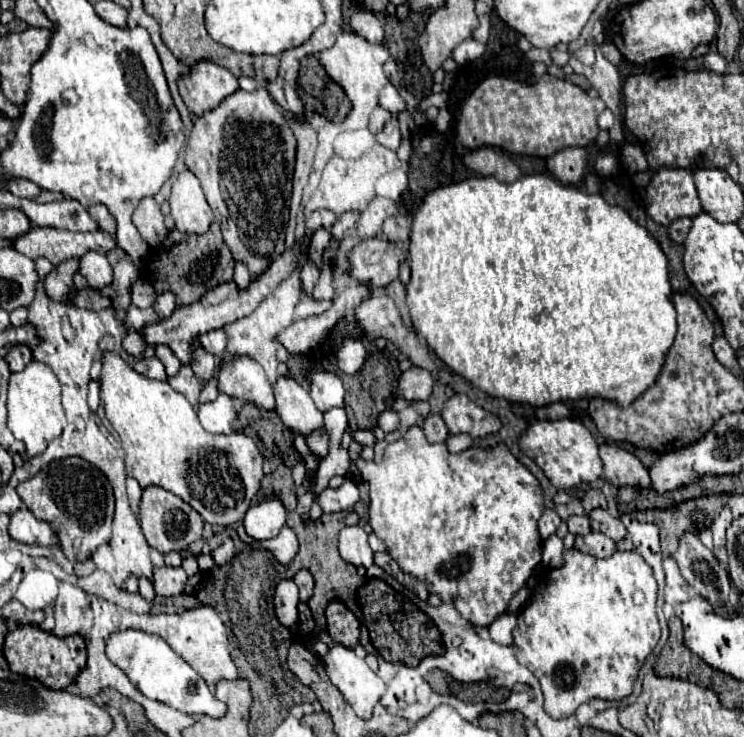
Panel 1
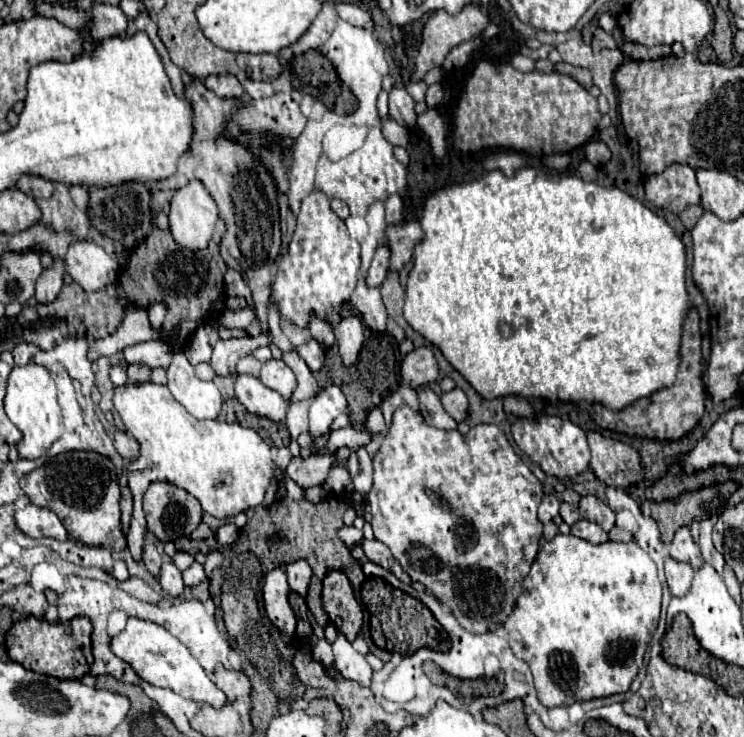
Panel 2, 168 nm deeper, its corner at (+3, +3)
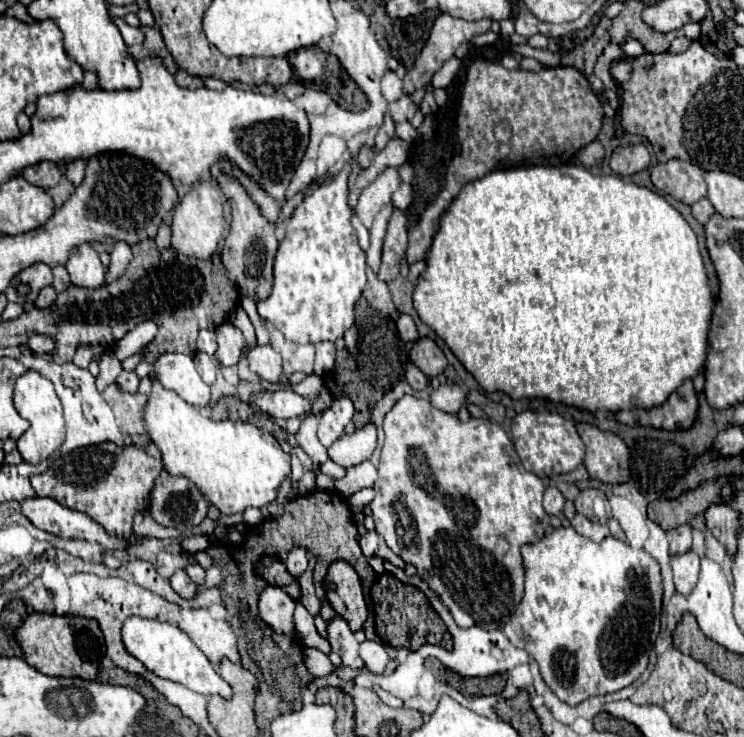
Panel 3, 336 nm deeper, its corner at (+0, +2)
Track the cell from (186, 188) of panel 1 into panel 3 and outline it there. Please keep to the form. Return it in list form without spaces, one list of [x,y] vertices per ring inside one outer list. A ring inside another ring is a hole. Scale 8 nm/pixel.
[[[209,182],[197,184],[191,192],[183,196],[183,200],[173,210],[173,224],[171,224],[171,246],[185,256],[207,260],[217,250],[219,240],[223,236],[225,218],[223,218],[223,198],[217,188]]]

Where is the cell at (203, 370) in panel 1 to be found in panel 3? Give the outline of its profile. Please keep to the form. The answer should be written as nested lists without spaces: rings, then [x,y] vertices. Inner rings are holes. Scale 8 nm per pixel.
[[[211,330],[199,332],[199,338],[197,338],[197,350],[199,350],[199,352],[207,352],[209,356],[213,356],[215,350],[217,350],[215,332],[211,332]]]

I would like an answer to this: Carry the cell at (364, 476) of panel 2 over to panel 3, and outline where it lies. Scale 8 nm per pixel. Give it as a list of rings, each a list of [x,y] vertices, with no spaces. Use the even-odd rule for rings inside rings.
[[[365,460],[361,464],[347,468],[347,474],[341,480],[335,480],[335,490],[339,490],[347,498],[357,490],[371,488],[375,480],[377,480],[377,468],[371,464],[371,460]]]

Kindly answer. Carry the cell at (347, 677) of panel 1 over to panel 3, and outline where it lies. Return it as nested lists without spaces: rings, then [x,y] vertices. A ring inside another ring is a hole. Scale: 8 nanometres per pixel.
[[[335,616],[327,622],[327,642],[331,644],[331,650],[337,652],[343,658],[343,664],[349,668],[361,668],[363,660],[359,658],[359,642],[355,640],[355,634],[351,632],[349,624]]]

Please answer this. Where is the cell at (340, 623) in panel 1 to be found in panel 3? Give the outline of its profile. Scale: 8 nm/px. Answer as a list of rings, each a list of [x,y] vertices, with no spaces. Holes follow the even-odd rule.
[[[347,562],[331,564],[323,586],[333,610],[349,622],[353,632],[357,632],[367,620],[367,604],[355,568]]]

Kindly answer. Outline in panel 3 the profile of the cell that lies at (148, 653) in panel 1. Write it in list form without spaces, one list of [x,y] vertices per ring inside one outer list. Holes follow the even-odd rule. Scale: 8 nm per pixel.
[[[131,616],[123,624],[123,644],[129,654],[133,654],[137,660],[145,664],[147,670],[153,674],[179,682],[193,692],[199,694],[219,694],[223,698],[231,698],[231,686],[215,672],[213,664],[207,660],[207,656],[193,644],[193,640],[177,626],[169,622],[159,622],[151,618],[141,618],[141,616]]]

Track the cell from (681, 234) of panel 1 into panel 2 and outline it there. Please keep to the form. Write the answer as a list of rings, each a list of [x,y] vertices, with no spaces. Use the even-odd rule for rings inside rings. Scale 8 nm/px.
[[[692,205],[692,207],[686,207],[682,213],[680,213],[680,221],[684,223],[684,227],[690,231],[694,225],[696,225],[696,221],[698,221],[698,217],[702,215],[702,207],[700,205]]]

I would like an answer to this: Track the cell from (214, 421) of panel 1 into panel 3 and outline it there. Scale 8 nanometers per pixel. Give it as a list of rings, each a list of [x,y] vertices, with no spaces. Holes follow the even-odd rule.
[[[165,352],[153,365],[140,362],[135,372],[140,379],[146,377],[150,370],[155,370],[163,388],[177,392],[191,406],[207,406],[211,398],[209,386],[201,380],[195,362],[189,354]]]

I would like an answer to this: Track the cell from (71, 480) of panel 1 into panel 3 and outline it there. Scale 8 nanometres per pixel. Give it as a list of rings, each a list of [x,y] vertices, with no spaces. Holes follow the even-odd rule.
[[[101,442],[95,446],[77,448],[57,458],[47,472],[33,476],[31,484],[37,496],[49,496],[67,508],[85,512],[103,524],[107,532],[127,538],[131,534],[133,516],[149,510],[151,488],[161,470],[161,460],[149,456],[145,448],[135,444],[117,446],[113,442]]]

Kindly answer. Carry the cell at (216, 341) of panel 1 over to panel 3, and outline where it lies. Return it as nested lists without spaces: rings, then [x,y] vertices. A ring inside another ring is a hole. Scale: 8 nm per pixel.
[[[345,166],[339,176],[331,182],[315,188],[305,200],[295,208],[285,238],[279,242],[273,267],[273,292],[265,302],[257,302],[257,312],[261,318],[275,324],[283,336],[299,344],[317,344],[323,340],[335,342],[353,326],[355,304],[367,282],[365,278],[365,252],[357,244],[355,230],[351,226],[351,210],[347,206],[347,178],[351,168]]]

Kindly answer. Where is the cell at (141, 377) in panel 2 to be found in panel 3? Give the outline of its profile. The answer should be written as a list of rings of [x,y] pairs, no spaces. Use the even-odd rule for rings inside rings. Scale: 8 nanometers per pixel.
[[[121,372],[115,380],[115,384],[123,390],[123,392],[137,392],[139,386],[139,376],[135,372]]]

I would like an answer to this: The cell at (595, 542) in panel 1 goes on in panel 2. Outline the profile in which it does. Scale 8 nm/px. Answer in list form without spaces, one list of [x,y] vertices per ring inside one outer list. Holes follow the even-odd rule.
[[[582,519],[582,521],[578,521],[578,523],[572,525],[572,535],[574,537],[580,537],[584,541],[590,541],[594,545],[600,545],[600,543],[606,543],[608,541],[608,533],[600,525],[590,523],[586,519]]]

